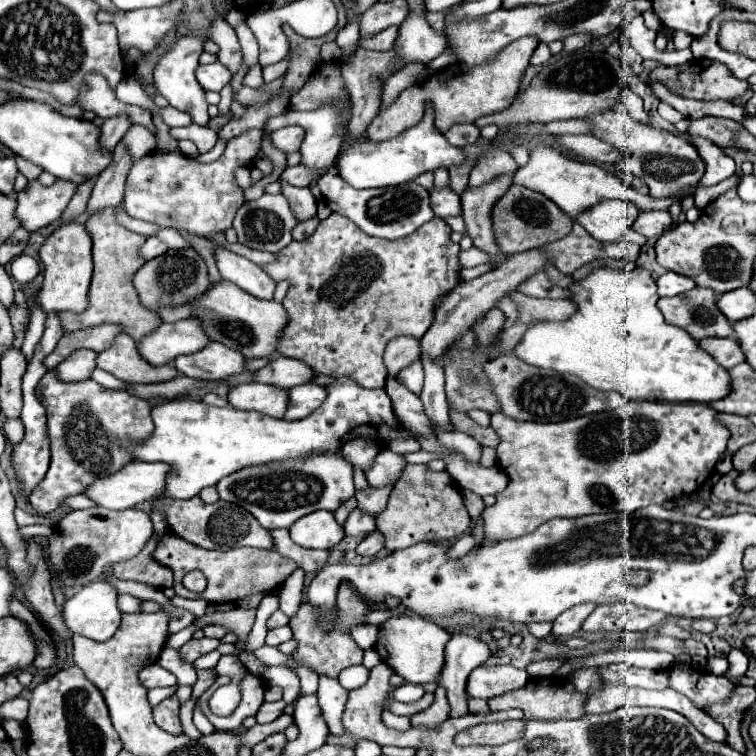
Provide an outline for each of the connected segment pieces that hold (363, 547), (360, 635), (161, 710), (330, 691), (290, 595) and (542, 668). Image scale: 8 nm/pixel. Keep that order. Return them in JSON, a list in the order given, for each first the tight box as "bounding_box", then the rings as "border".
[{"bounding_box":[356,530,384,556],"border":[[[374,530],[356,546],[356,552],[360,556],[376,556],[382,548],[384,548],[384,536],[378,530]]]},{"bounding_box":[348,624,378,650],"border":[[[362,624],[362,626],[354,626],[354,628],[350,628],[348,634],[352,636],[352,640],[354,640],[362,650],[368,650],[368,648],[372,648],[374,642],[376,642],[378,628],[376,628],[376,626]]]},{"bounding_box":[154,696,180,734],"border":[[[170,696],[154,708],[154,722],[168,734],[180,734],[180,702],[178,696]]]},{"bounding_box":[317,676,348,736],"border":[[[320,676],[320,686],[318,686],[317,696],[320,708],[322,708],[322,716],[328,722],[330,734],[344,736],[346,730],[344,730],[344,726],[340,722],[340,716],[342,716],[346,698],[348,698],[348,690],[344,690],[338,680]]]},{"bounding_box":[278,568,304,618],"border":[[[298,568],[296,574],[292,574],[292,578],[288,578],[288,582],[284,582],[284,586],[278,592],[280,610],[288,618],[294,618],[302,604],[302,588],[304,588],[304,570]]]},{"bounding_box":[526,658,564,678],"border":[[[554,658],[554,660],[540,660],[540,662],[528,664],[526,672],[530,674],[530,678],[544,678],[544,676],[552,676],[562,664],[564,664],[564,660],[560,660],[560,658]]]}]

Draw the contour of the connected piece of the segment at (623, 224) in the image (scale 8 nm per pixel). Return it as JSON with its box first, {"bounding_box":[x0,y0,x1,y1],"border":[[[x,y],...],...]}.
{"bounding_box":[576,200,638,242],"border":[[[604,200],[576,216],[576,222],[600,242],[620,240],[634,224],[638,208],[624,200]]]}

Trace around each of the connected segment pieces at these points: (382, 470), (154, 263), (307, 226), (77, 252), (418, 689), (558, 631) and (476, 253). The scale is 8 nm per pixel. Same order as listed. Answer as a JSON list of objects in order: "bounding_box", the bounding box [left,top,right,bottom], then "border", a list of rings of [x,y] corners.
[{"bounding_box":[366,450,406,486],"border":[[[382,450],[372,466],[366,470],[366,480],[370,486],[386,486],[390,482],[396,482],[400,478],[402,468],[406,466],[404,458],[400,454],[394,454],[390,450]]]},{"bounding_box":[134,248,210,310],"border":[[[192,248],[168,250],[166,254],[148,260],[134,276],[134,288],[138,290],[140,302],[150,310],[156,310],[160,306],[184,304],[184,302],[204,294],[208,290],[208,286],[210,286],[210,278],[208,278],[206,262]]]},{"bounding_box":[292,216,318,240],"border":[[[316,216],[310,218],[310,220],[306,220],[306,222],[300,222],[300,224],[292,230],[292,238],[294,238],[294,240],[304,240],[304,238],[308,238],[308,236],[316,230],[316,226],[318,226],[318,218],[316,218]]]},{"bounding_box":[38,222,92,312],"border":[[[78,222],[62,224],[40,248],[40,260],[46,268],[46,282],[38,294],[46,312],[80,312],[88,308],[88,286],[92,278],[92,240]]]},{"bounding_box":[392,683,425,703],"border":[[[404,683],[392,691],[394,700],[408,703],[419,700],[424,694],[425,691],[422,685],[416,685],[412,683]]]},{"bounding_box":[552,604,596,636],"border":[[[580,604],[580,606],[572,606],[570,610],[566,610],[564,614],[560,614],[556,620],[554,620],[554,628],[552,628],[552,634],[554,636],[570,636],[570,634],[576,634],[580,632],[582,628],[582,622],[586,620],[586,616],[596,608],[596,604]]]},{"bounding_box":[460,246,492,268],"border":[[[472,246],[470,250],[460,252],[460,264],[462,264],[464,268],[472,268],[472,266],[478,266],[478,264],[486,264],[486,262],[490,262],[490,260],[492,260],[492,258],[488,258],[488,252],[476,250],[474,246]]]}]

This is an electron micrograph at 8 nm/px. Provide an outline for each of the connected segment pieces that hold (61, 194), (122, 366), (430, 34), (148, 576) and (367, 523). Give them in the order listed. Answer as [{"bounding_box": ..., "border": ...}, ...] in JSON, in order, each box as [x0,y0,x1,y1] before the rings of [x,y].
[{"bounding_box":[14,178,76,234],"border":[[[56,178],[52,186],[42,186],[38,180],[32,180],[22,192],[18,192],[18,206],[14,216],[30,234],[46,228],[62,216],[76,188],[76,184],[62,178]]]},{"bounding_box":[96,334,178,384],"border":[[[118,334],[112,346],[96,356],[96,366],[132,384],[168,382],[178,376],[178,370],[172,366],[150,366],[142,362],[136,352],[136,342],[128,334]]]},{"bounding_box":[396,12,444,62],"border":[[[410,12],[396,38],[398,56],[406,62],[430,62],[444,50],[444,46],[444,36],[428,26],[424,12]]]},{"bounding_box":[112,536,174,588],"border":[[[152,536],[146,546],[140,550],[140,554],[136,554],[136,558],[130,558],[128,562],[118,562],[116,566],[112,566],[112,574],[120,580],[136,580],[136,582],[144,582],[150,584],[154,588],[172,588],[174,578],[172,578],[172,570],[166,566],[160,566],[158,562],[152,560],[152,552],[156,548],[156,538]]]},{"bounding_box":[344,508,376,536],"border":[[[354,508],[344,524],[346,536],[366,536],[368,532],[372,532],[376,528],[374,524],[374,516],[368,512],[362,512],[360,508]]]}]

